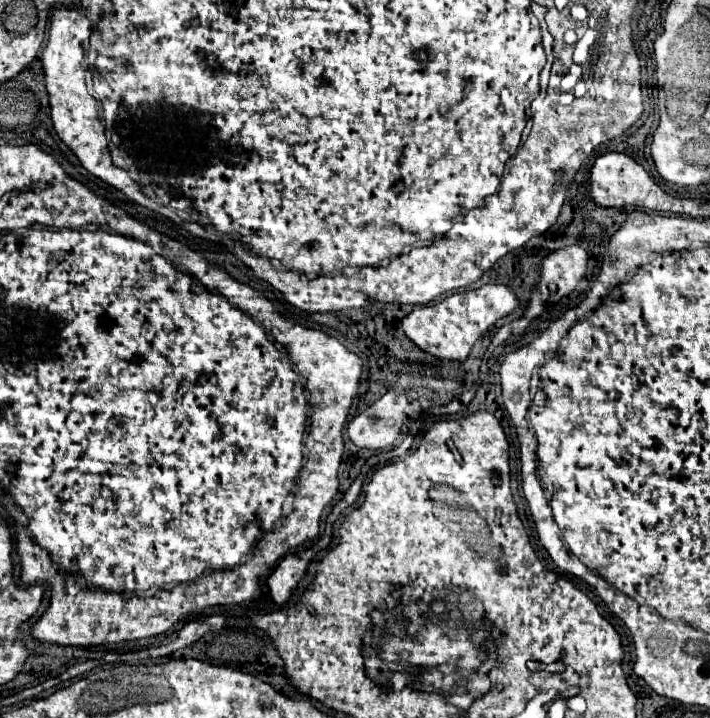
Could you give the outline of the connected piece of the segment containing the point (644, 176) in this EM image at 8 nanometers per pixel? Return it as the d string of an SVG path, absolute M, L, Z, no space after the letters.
M609 152L595 160L591 168L591 196L599 206L605 208L623 208L623 206L637 206L643 210L655 210L655 212L673 212L683 214L683 202L675 196L661 190L655 180L643 170L641 164L637 164L631 156L623 152Z

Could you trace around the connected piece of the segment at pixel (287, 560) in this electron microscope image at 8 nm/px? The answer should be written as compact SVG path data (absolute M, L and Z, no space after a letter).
M287 554L279 562L275 572L267 580L273 602L285 604L285 602L291 600L291 594L295 592L297 584L307 576L305 566L307 566L305 558L299 558L299 556L293 556L293 554Z

